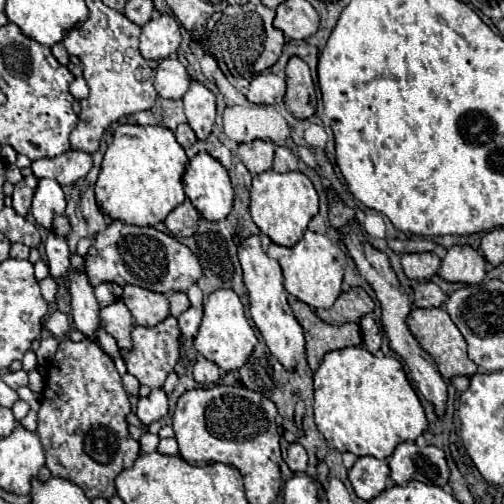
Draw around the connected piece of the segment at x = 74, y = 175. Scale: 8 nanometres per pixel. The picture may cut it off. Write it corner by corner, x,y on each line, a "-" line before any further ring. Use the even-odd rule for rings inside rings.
69,150
55,158
35,160
31,164
31,170
37,178
55,178
61,186
65,186
65,184
75,184
79,178
87,176
91,166
93,160
89,154

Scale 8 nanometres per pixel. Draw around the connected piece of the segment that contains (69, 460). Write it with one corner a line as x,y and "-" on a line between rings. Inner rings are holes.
61,340
57,354
49,366
47,374
47,384
43,390
41,398
41,410
39,410
39,424
37,424
37,434
41,438
41,444
45,448
45,466
51,470
51,476
63,478
79,486
89,500
93,498
111,498
115,494
115,478
119,472
131,468
135,458
139,456
139,442
129,440
127,432
127,422
125,416
131,412
129,396
123,390
121,376
115,370
115,364
105,352
91,340
81,340
81,342
71,342
71,340
-
77,420
79,430
69,434
67,422

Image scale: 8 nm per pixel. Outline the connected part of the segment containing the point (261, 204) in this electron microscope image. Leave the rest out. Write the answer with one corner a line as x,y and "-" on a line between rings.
267,170
263,174
253,176
253,186
249,190
249,196
251,196
253,222
259,226
261,234
269,236
271,242
279,246
297,244
303,238
309,220
317,214
317,192
311,180
299,170
285,174

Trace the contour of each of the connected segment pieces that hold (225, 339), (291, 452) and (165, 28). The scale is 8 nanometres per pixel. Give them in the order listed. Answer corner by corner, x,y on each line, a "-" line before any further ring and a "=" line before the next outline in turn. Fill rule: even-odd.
227,288
215,290
205,302
203,322
195,336
197,352
201,352
207,360
215,362
221,370
231,372
231,370
239,370
247,362
255,344
257,344
257,336
253,332
249,320
245,318
245,308
243,308
239,296
=
297,442
289,444
289,448
287,448
287,464
289,464
289,468
293,472
305,472
305,468
307,468
307,452
305,452
305,448
301,444
297,444
=
153,14
153,18
143,26
139,52
149,60
163,60
177,52
181,42
179,24
167,14

